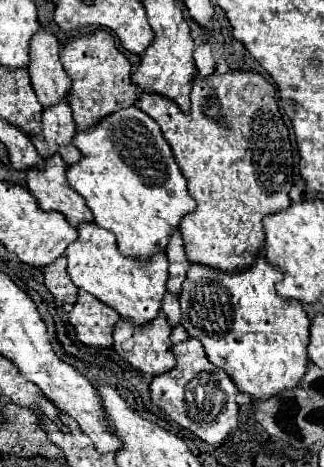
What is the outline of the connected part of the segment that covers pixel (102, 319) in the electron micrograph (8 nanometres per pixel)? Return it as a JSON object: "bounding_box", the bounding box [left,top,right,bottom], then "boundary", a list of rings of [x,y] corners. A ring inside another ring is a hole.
{"bounding_box":[68,290,120,348],"boundary":[[[84,290],[78,292],[78,302],[68,314],[68,322],[74,326],[78,340],[96,348],[112,346],[112,332],[118,318],[120,314],[116,310],[108,308],[104,302],[96,300]]]}

